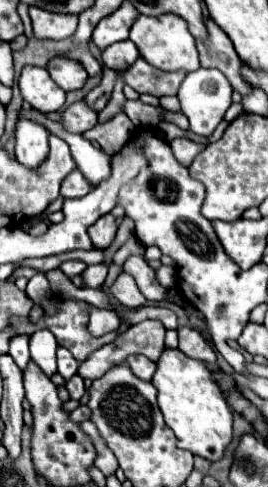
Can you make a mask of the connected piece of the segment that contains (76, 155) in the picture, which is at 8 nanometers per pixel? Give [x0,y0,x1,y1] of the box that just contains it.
[19,109,111,187]

